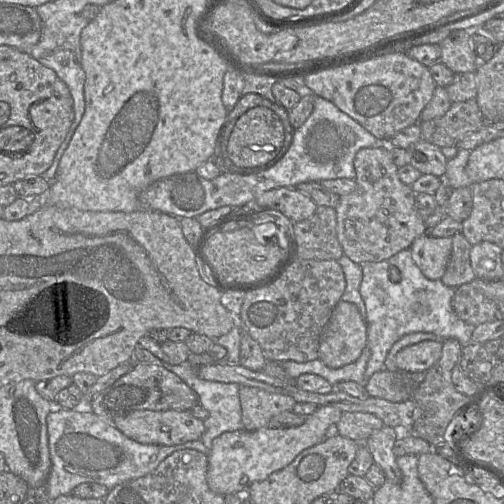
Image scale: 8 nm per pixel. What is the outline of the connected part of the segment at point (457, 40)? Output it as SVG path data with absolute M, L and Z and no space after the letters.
M466 30L453 31L440 43L440 47L440 61L455 74L476 71L479 62L469 32Z

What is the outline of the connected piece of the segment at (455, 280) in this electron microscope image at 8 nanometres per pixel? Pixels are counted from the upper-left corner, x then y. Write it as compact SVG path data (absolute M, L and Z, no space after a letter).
M458 232L452 237L452 252L442 282L449 287L457 288L477 278L470 262L472 245L465 236Z

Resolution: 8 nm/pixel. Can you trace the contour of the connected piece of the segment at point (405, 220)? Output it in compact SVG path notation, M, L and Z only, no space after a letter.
M389 145L360 149L354 158L357 189L340 196L335 208L337 237L344 254L357 264L387 260L401 250L409 249L413 241L427 233L427 228L416 211L415 194L397 174Z

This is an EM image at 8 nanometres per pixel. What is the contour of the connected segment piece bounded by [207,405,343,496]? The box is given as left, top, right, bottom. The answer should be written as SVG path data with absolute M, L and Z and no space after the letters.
M318 406L300 426L222 433L213 440L208 454L207 483L210 489L223 496L243 494L246 491L250 493L251 484L265 480L273 472L289 465L303 450L325 440L339 422L342 413L334 406Z

